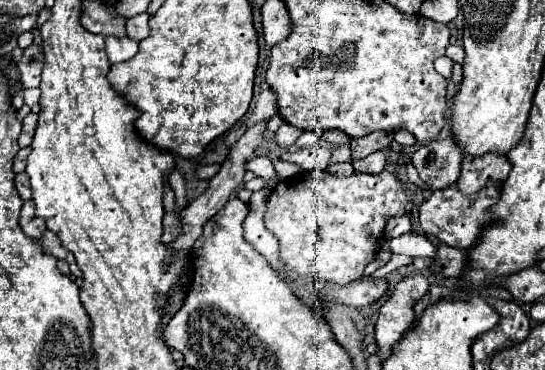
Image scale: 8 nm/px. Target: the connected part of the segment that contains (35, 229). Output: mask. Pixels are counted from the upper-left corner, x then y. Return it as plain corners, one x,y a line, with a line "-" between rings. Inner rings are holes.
31,199
23,203
19,225
21,225
23,233
25,233
27,237
33,237
33,239
39,239
41,233
45,231
45,221
39,219
39,217
35,217
35,205
33,205

